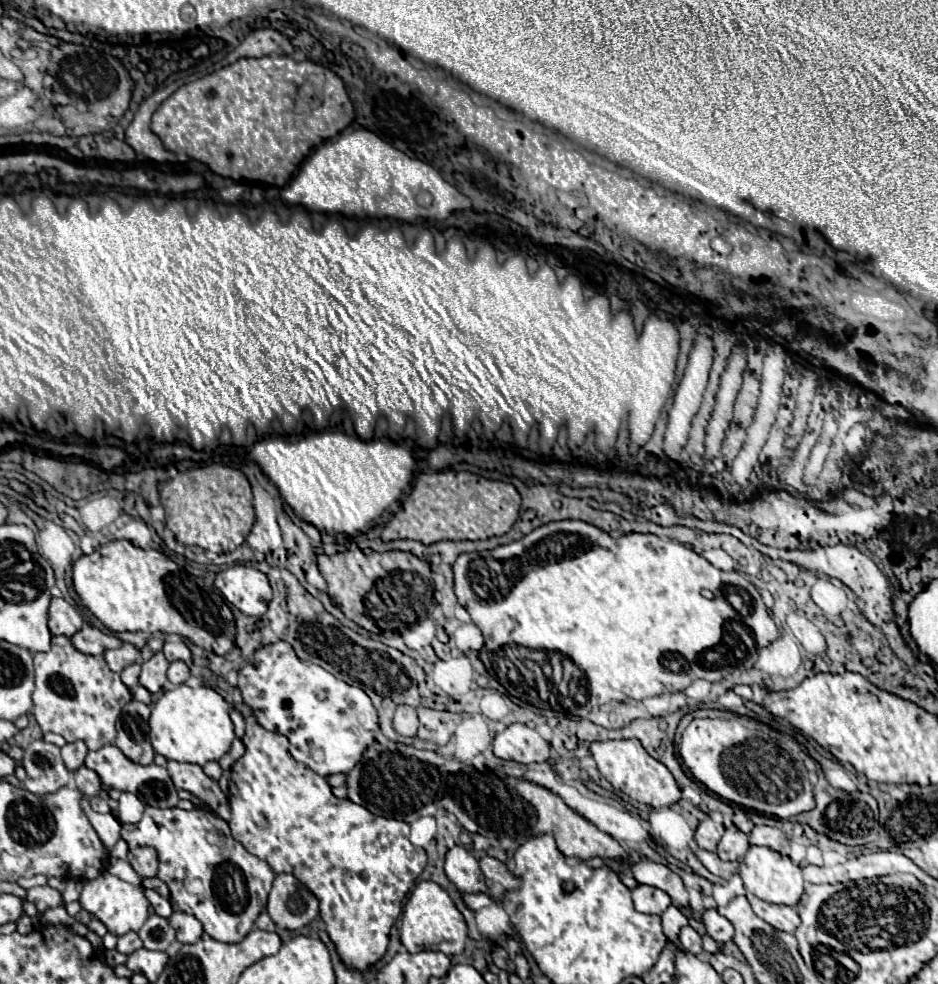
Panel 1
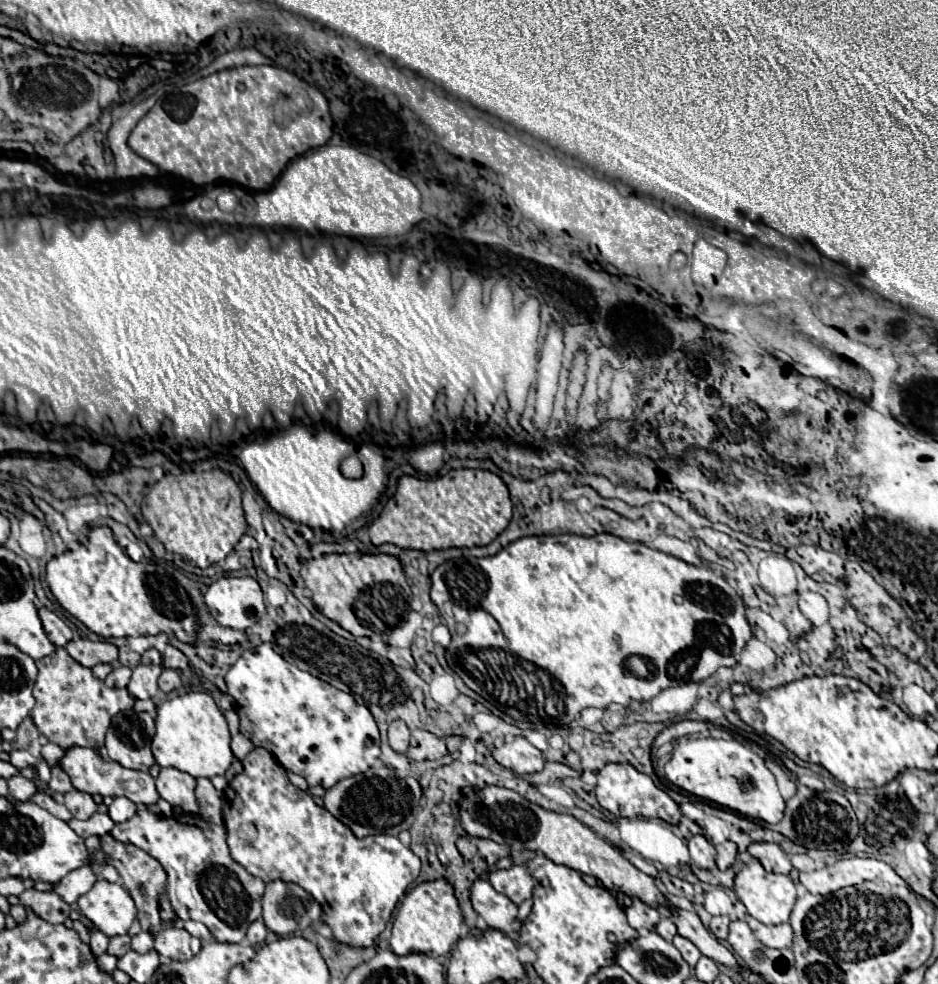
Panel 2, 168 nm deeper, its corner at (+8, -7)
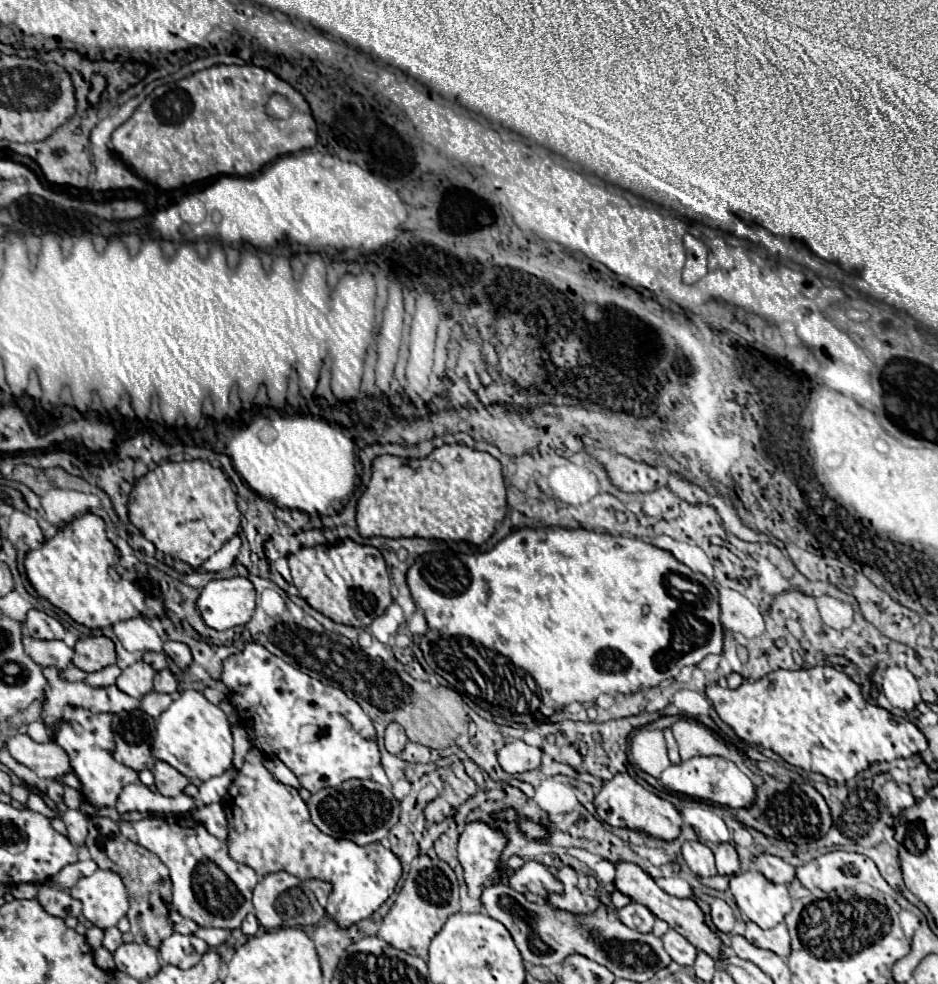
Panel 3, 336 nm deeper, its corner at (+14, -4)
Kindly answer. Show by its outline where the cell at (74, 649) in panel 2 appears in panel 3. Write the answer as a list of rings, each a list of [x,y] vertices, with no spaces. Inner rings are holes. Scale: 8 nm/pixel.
[[[107,636],[77,640],[73,650],[73,664],[85,672],[97,672],[109,664],[115,664],[115,646]]]

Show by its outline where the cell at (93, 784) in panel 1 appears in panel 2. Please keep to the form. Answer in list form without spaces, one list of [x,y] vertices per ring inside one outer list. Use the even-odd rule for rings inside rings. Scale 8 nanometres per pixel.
[[[77,789],[65,795],[65,807],[71,811],[71,815],[75,819],[89,819],[97,811],[97,805],[91,799],[91,795],[89,793],[81,793]]]

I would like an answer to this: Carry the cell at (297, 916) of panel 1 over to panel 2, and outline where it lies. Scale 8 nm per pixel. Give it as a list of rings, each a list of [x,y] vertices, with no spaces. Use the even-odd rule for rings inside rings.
[[[271,881],[263,893],[263,921],[275,935],[291,935],[321,919],[321,905],[299,885]]]

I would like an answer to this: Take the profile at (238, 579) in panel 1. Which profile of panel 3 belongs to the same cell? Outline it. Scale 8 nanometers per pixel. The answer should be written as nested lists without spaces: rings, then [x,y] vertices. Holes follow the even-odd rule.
[[[243,576],[211,580],[201,590],[197,608],[205,624],[215,630],[247,624],[255,610],[255,588]]]

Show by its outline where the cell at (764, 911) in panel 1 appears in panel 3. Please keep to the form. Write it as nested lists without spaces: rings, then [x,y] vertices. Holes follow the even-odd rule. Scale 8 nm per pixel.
[[[747,922],[747,930],[745,930],[745,938],[755,944],[757,948],[767,948],[779,956],[787,956],[789,954],[789,932],[785,924],[777,924],[775,928],[763,930],[753,922]]]

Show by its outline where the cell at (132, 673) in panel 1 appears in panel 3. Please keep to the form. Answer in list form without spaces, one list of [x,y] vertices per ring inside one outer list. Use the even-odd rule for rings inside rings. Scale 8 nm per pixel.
[[[113,664],[113,666],[107,666],[107,668],[99,670],[99,672],[89,674],[89,678],[85,682],[89,682],[91,686],[111,686],[111,684],[115,684],[115,680],[117,680],[119,674],[121,674],[119,666]]]

